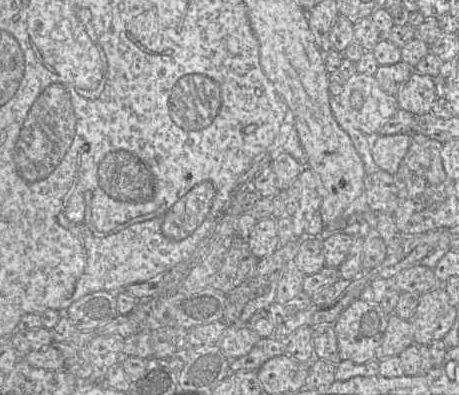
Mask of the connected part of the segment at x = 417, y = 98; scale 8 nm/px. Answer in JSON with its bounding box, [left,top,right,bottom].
[396,70,438,116]

